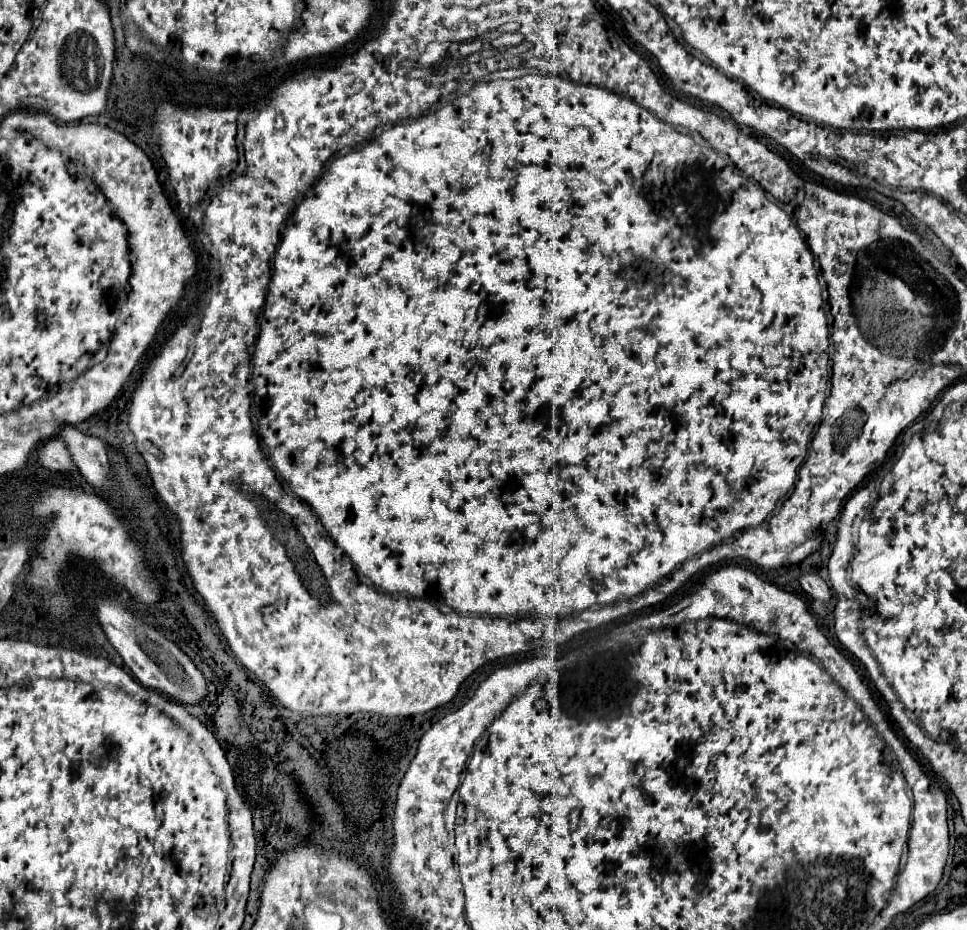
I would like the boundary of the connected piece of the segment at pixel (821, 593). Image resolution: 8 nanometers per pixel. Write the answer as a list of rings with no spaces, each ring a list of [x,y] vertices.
[[[805,574],[801,580],[801,588],[815,600],[821,600],[821,602],[829,602],[831,600],[831,590],[829,586],[825,584],[823,578],[819,578],[817,574]]]

